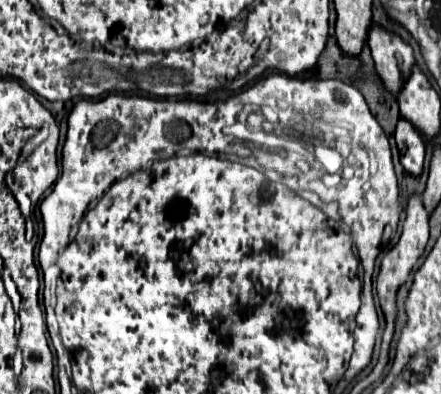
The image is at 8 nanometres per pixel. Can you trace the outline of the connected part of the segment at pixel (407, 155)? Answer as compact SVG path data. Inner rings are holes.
M400 119L396 127L396 143L400 149L400 161L404 169L412 175L422 173L422 163L424 163L424 139L422 133L410 123Z

